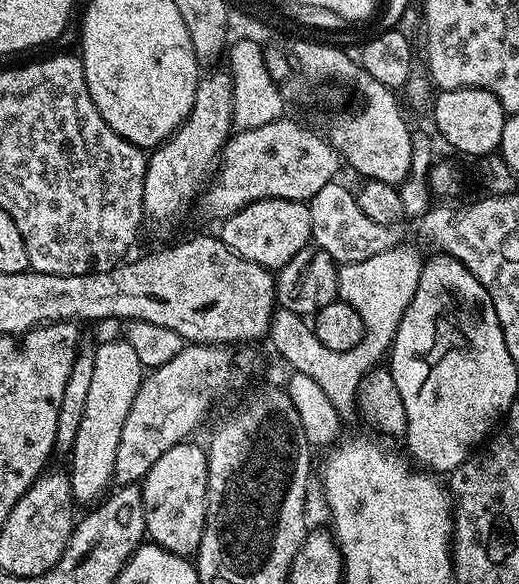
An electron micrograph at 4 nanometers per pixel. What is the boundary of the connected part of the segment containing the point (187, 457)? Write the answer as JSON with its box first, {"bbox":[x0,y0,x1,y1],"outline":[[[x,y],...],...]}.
{"bbox":[142,441,209,556],"outline":[[[186,441],[167,449],[167,453],[163,453],[145,474],[142,495],[148,538],[173,555],[196,556],[209,512],[209,456],[206,448]]]}

